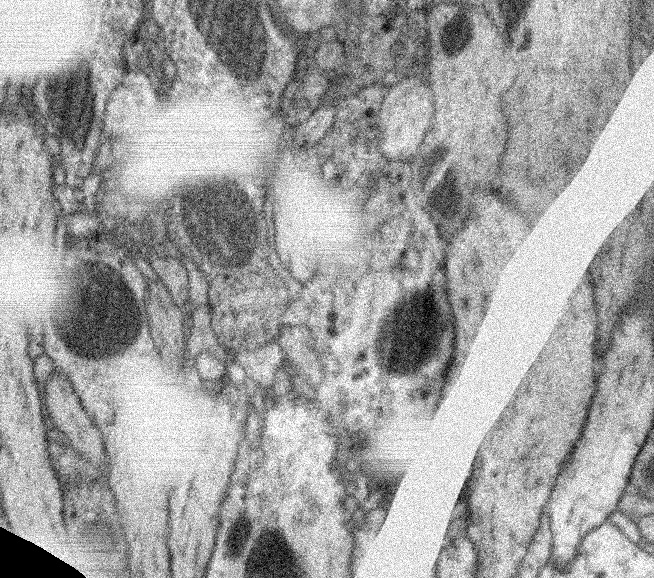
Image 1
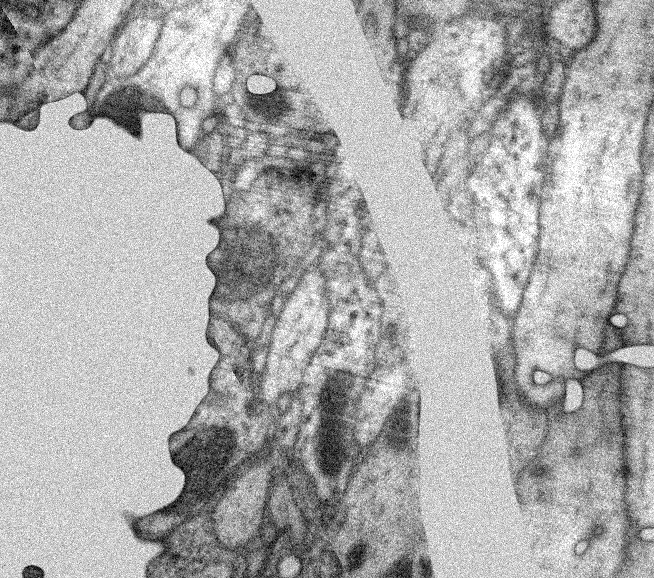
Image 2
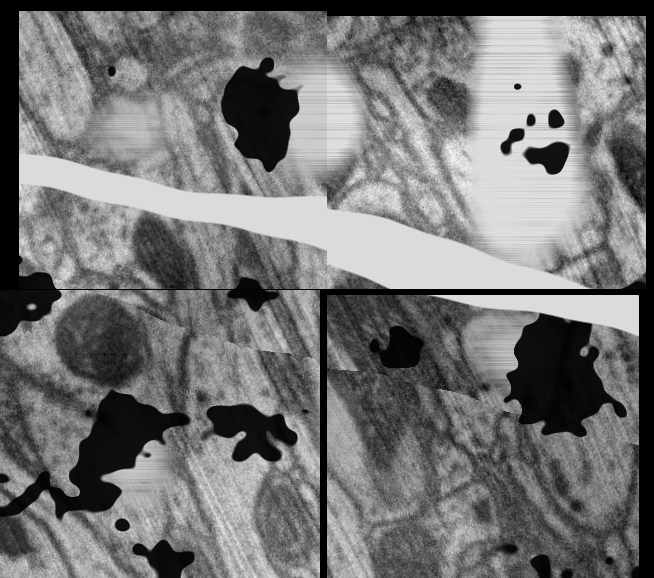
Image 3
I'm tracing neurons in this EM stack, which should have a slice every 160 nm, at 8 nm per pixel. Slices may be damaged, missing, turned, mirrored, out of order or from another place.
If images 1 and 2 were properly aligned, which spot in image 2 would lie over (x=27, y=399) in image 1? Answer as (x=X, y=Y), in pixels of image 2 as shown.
(x=112, y=18)

